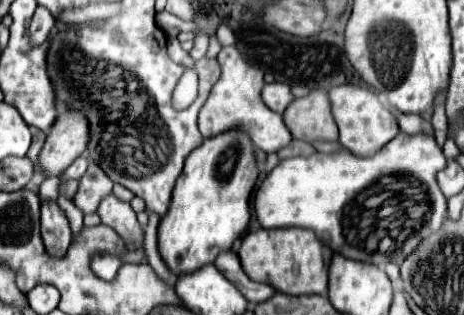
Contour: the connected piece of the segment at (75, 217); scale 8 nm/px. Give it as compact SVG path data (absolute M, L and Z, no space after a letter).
M59 197L59 199L57 199L57 205L59 205L59 207L63 209L63 213L67 215L69 227L71 227L71 231L73 231L73 237L77 237L79 231L83 229L83 213L73 205L73 201L69 201L69 199L65 199L65 197Z

